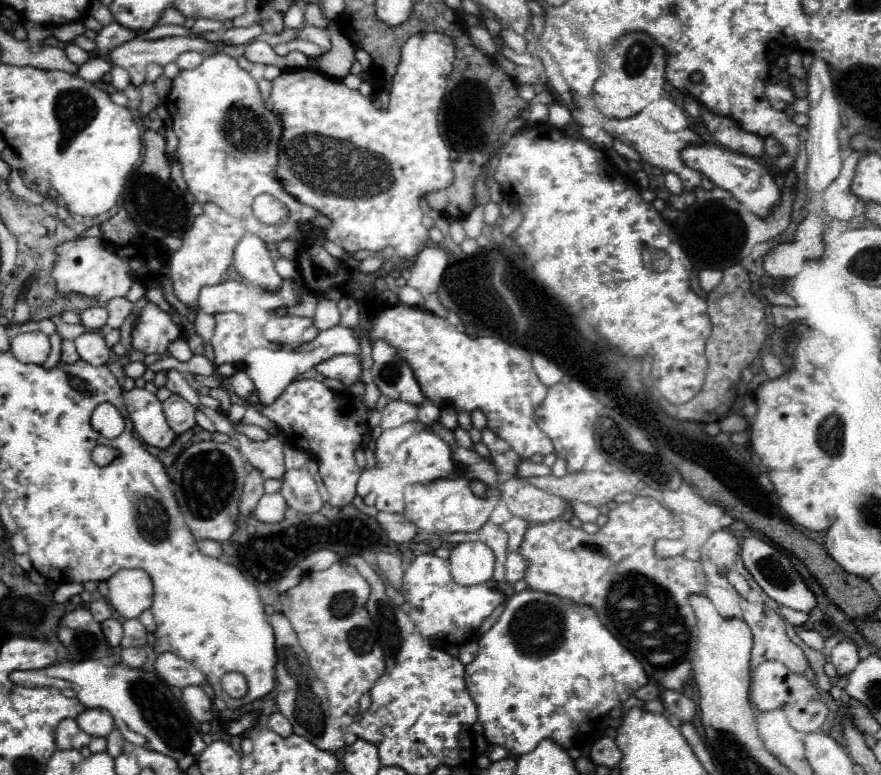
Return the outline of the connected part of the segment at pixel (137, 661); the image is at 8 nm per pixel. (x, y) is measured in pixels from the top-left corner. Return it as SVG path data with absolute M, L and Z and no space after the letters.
M124 648L122 650L122 662L130 668L142 668L146 662L146 650L144 648Z

